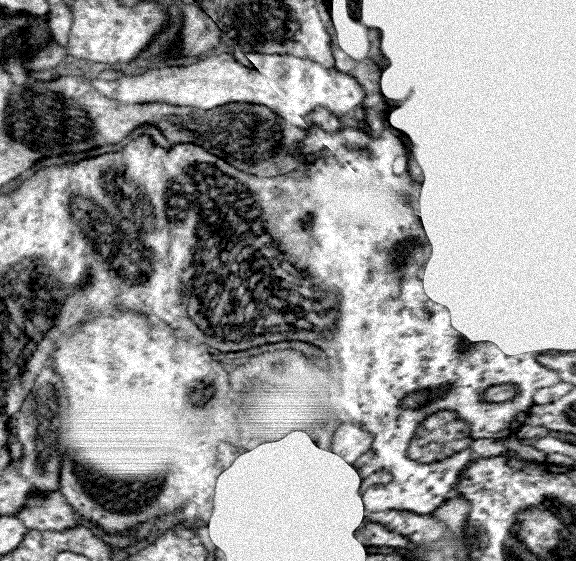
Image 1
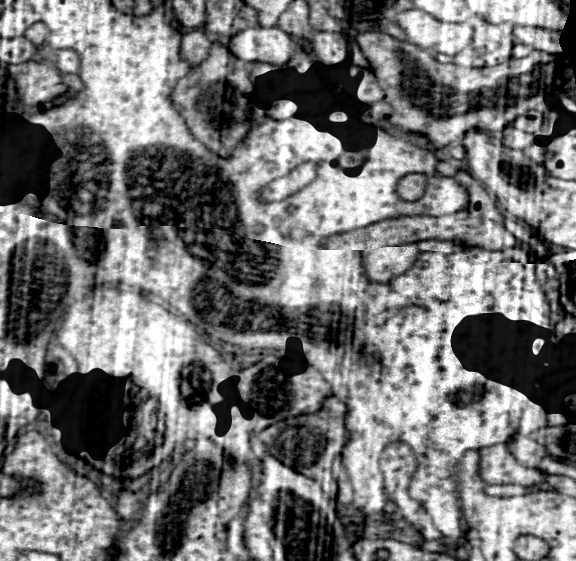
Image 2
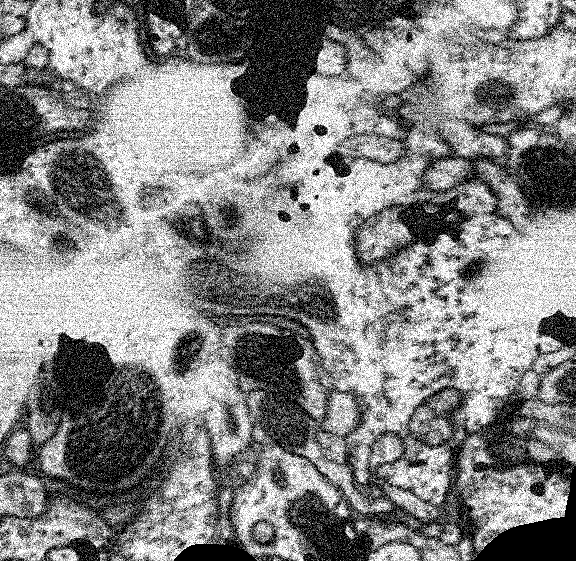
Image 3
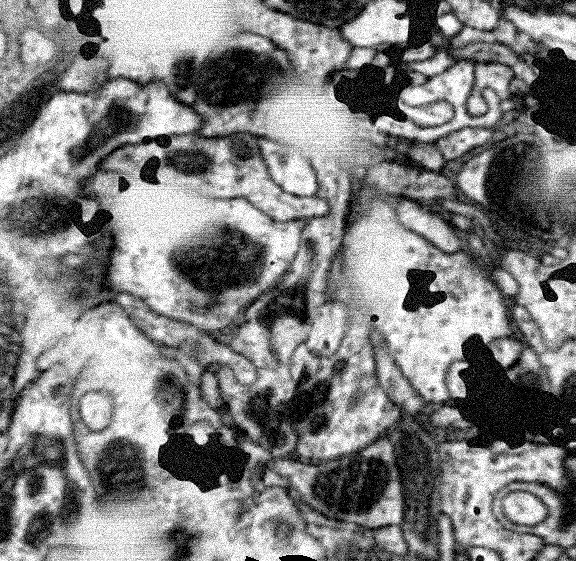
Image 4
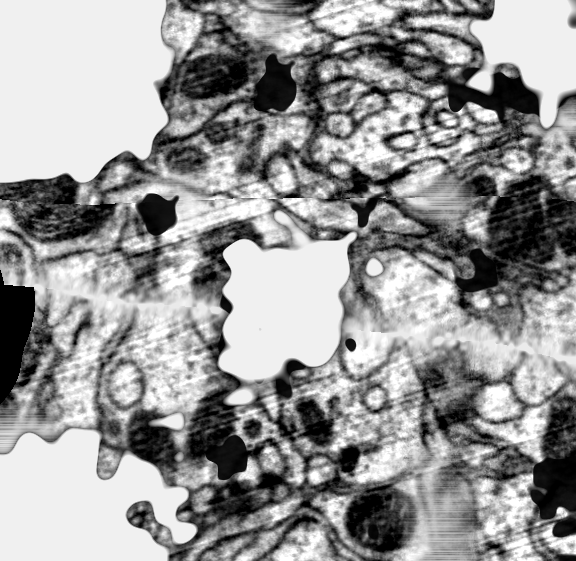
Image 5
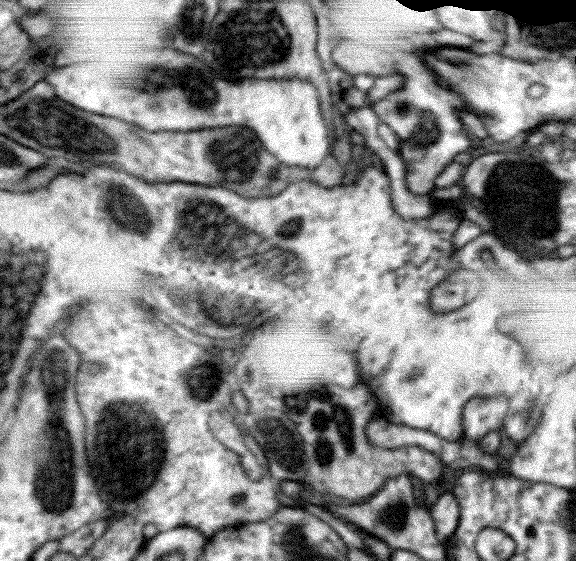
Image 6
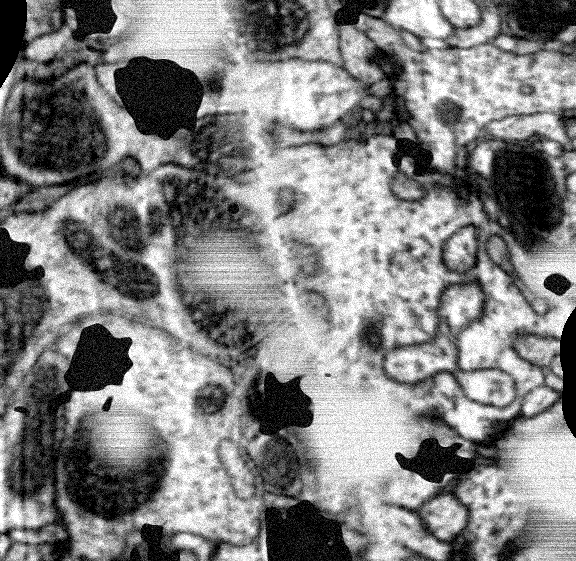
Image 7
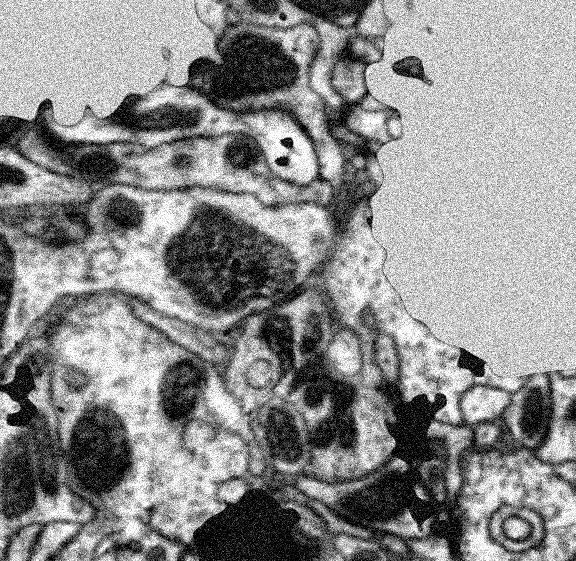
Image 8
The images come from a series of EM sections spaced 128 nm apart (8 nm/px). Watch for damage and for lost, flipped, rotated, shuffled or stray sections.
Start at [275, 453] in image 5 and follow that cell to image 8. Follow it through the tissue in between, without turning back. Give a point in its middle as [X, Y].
[199, 438]

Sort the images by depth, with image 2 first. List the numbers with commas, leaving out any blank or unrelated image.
2, 3, 1, 7, 6, 8, 4, 5

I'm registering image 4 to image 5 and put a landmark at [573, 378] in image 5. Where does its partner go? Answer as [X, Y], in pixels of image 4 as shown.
[537, 351]

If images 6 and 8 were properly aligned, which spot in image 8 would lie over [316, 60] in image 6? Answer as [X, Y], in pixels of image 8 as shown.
[323, 81]

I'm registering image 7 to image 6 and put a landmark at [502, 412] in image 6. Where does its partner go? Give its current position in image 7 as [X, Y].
[508, 420]

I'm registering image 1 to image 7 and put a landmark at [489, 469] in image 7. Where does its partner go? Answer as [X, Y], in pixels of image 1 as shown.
[498, 458]

